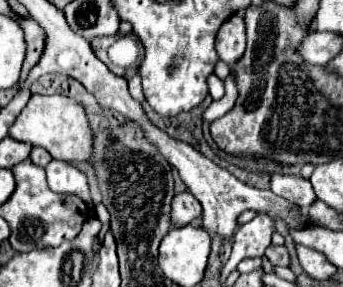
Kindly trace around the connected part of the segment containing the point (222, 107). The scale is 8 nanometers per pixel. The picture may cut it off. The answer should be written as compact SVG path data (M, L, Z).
M228 75L228 79L224 81L224 89L226 89L224 97L222 97L220 101L214 101L214 103L204 111L204 121L212 123L214 119L218 119L218 117L226 115L226 113L232 109L232 105L236 103L238 91L236 91L236 81L234 81L234 77L232 77L232 75Z

